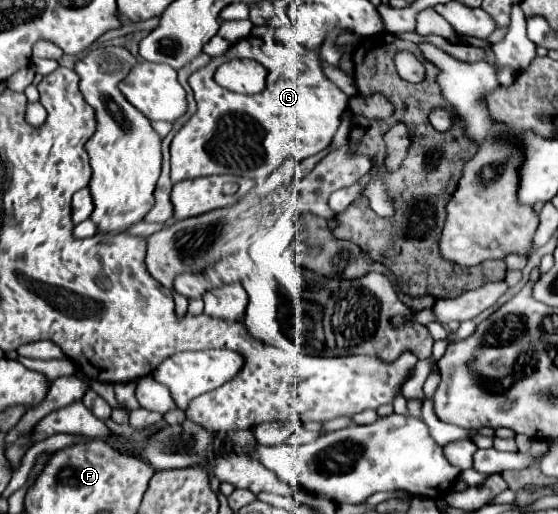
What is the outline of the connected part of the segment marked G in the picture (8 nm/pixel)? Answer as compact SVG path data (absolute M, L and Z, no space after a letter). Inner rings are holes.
M245 37L231 45L223 57L213 57L189 77L189 85L197 101L197 111L171 141L173 183L221 173L265 179L287 157L299 163L323 151L331 143L339 127L339 117L347 107L347 95L325 77L319 55L313 51L297 53L297 47L267 43L259 37ZM235 57L255 59L269 71L267 87L261 93L241 95L213 81L217 65Z

